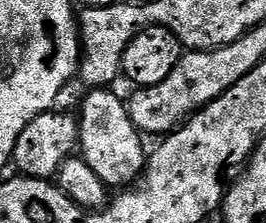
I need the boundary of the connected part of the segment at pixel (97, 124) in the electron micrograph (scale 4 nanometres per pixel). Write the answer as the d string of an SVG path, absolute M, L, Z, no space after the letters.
M105 87L87 91L85 93L87 96L82 100L82 105L76 109L78 118L77 151L80 153L82 161L96 174L96 178L100 178L106 183L107 189L122 190L127 186L133 185L141 177L142 173L145 172L148 148L142 145L143 137L135 124L130 120L129 107L116 93L110 91L114 90Z

